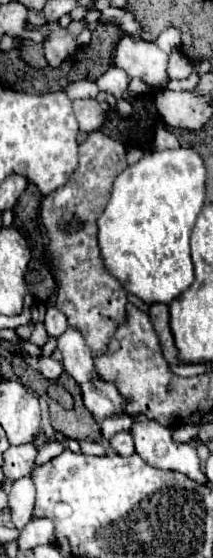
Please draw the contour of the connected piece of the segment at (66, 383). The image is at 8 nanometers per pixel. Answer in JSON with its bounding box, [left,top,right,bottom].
[48,373,102,441]

